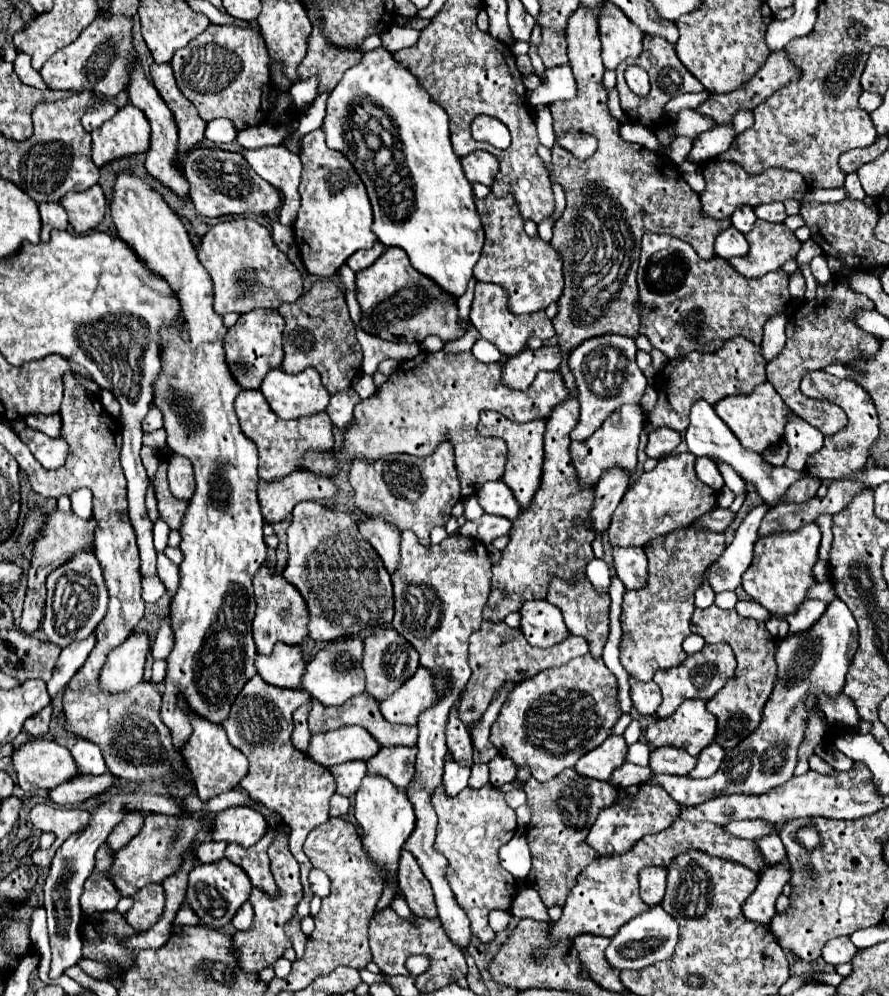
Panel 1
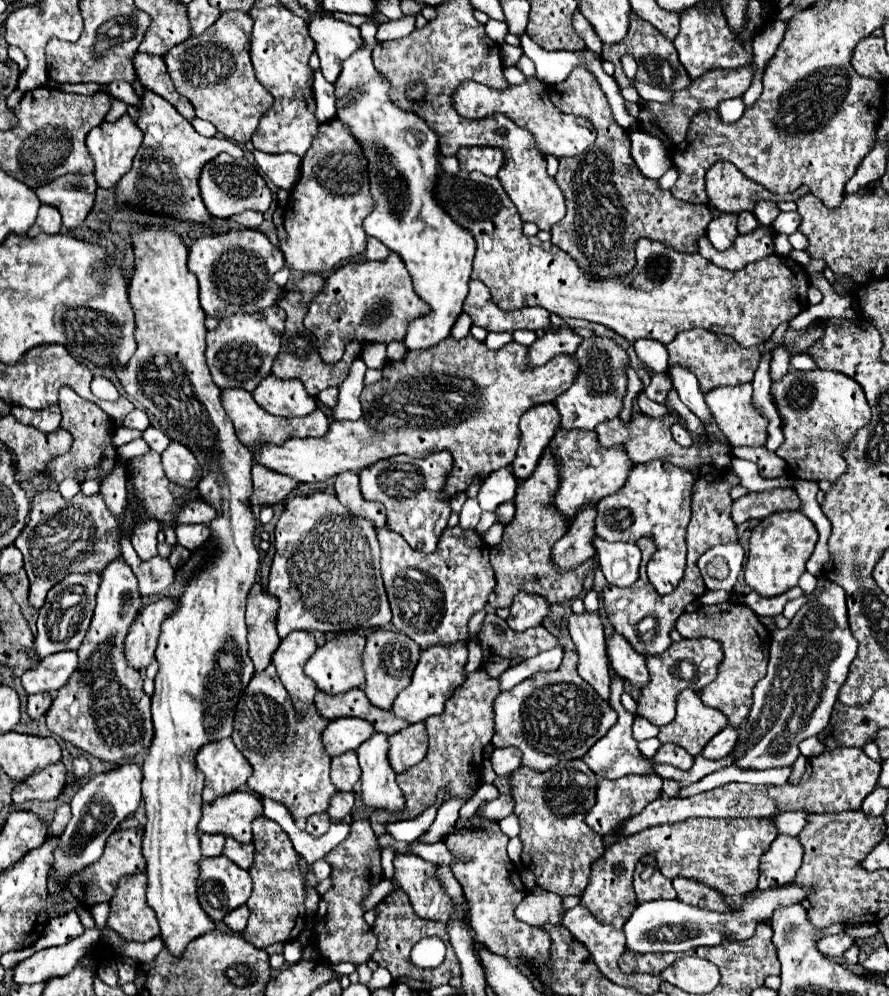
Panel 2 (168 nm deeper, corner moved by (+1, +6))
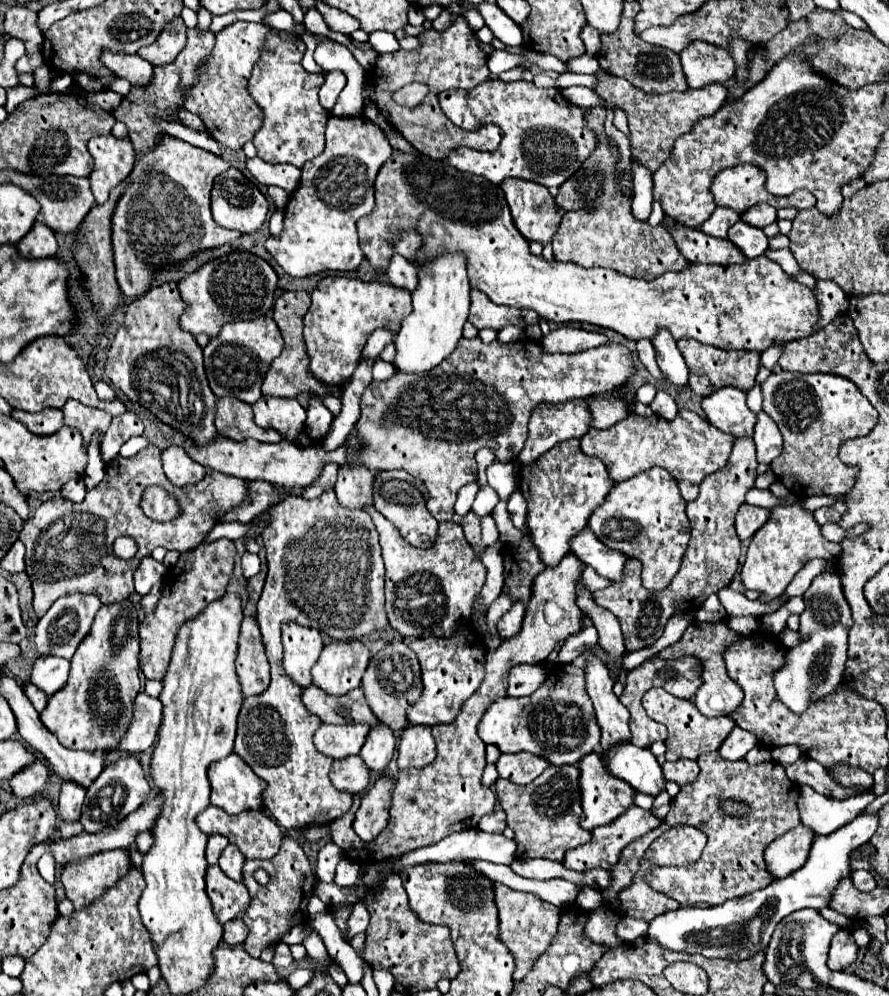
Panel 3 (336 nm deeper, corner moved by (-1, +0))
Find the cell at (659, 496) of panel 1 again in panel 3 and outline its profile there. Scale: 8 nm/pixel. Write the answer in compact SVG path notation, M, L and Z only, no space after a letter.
M651 468L615 484L603 500L603 506L591 514L587 526L605 546L643 562L643 586L647 590L663 590L677 574L691 536L685 506L687 502L681 498L671 474L663 468Z

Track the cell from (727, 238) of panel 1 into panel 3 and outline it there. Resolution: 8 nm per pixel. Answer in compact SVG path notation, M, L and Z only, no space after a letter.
M717 206L715 212L707 218L707 222L701 224L701 230L709 236L715 236L715 238L727 238L727 230L739 222L739 214L731 208L723 208L723 206Z

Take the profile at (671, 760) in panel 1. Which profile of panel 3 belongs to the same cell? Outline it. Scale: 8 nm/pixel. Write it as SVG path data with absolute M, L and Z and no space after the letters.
M677 760L677 762L665 762L663 764L665 780L671 780L679 786L695 782L697 774L699 774L699 766L695 760Z

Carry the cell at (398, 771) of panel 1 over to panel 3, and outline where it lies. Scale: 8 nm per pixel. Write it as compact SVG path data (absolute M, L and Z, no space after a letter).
M407 726L399 748L397 748L397 766L403 768L423 768L433 762L437 750L435 750L435 738L431 736L431 728L427 726Z

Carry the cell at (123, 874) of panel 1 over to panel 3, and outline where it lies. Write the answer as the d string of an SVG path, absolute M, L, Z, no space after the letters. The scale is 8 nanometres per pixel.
M111 850L71 862L61 872L65 896L73 902L75 910L81 910L115 886L115 882L129 870L131 862L127 850Z

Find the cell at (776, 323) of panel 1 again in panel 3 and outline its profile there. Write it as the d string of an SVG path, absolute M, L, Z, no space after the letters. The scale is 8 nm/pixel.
M765 412L757 414L753 442L757 446L757 462L761 464L771 464L783 450L783 438L779 434L779 428L771 418L767 418Z

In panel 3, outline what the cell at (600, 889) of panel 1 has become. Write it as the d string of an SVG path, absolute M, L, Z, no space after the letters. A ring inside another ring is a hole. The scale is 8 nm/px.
M719 752L701 754L697 758L699 762L699 776L693 784L683 786L679 794L671 802L671 810L663 824L659 824L649 834L637 838L631 842L617 862L617 866L611 870L613 882L607 890L603 890L605 906L615 906L615 898L619 890L627 888L639 870L641 858L645 854L645 848L651 846L653 840L657 840L663 832L667 832L673 824L691 824L697 826L707 834L707 846L697 862L689 866L659 866L652 869L644 876L654 890L664 893L679 902L681 906L717 906L725 900L745 896L753 890L769 886L775 878L767 874L767 864L763 860L763 850L767 844L787 830L795 828L799 820L799 786L791 782L785 776L785 768L777 762L761 762L761 764L749 764L745 760L729 762L719 756ZM725 800L737 800L745 802L749 806L747 814L727 814L721 808L721 802Z

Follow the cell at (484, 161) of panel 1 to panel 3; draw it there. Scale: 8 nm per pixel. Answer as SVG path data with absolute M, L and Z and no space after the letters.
M487 80L471 90L443 92L439 102L449 120L459 128L479 128L491 122L503 130L505 136L493 152L455 148L447 156L457 170L479 174L495 184L501 184L505 178L521 178L539 182L545 188L559 188L597 146L597 134L585 124L587 110L569 104L557 88L537 88L525 80Z

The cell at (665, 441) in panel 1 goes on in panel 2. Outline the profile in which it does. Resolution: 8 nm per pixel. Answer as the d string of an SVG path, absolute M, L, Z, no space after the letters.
M673 414L665 416L665 418L651 418L651 416L637 416L631 420L629 428L625 430L625 424L619 420L619 418L613 418L605 424L599 424L595 428L595 432L599 434L599 442L601 446L613 446L613 444L625 444L627 452L629 452L629 458L633 464L643 464L643 462L651 462L651 460L667 460L679 468L687 468L695 474L695 478L701 478L705 476L707 472L713 472L713 470L719 470L719 468L727 468L729 462L731 462L731 454L729 454L729 448L724 443L721 443L715 437L708 437L707 440L699 440L698 442L706 444L693 444L693 448L683 448L679 446L673 436L671 436L671 424L675 424L677 418Z

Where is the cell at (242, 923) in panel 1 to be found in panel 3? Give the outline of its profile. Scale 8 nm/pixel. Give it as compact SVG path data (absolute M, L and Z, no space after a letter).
M235 918L235 920L227 922L227 924L223 926L223 930L225 930L223 942L227 942L229 946L243 944L245 938L247 938L247 934L249 934L249 930L247 930L247 926L245 926L245 922L243 922L241 918Z

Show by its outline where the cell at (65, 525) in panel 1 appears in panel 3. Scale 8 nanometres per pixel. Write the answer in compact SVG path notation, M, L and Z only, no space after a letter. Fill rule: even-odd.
M149 444L147 448L143 448L133 458L117 456L113 462L107 464L105 478L95 488L87 490L87 496L85 496L83 502L75 504L75 502L65 500L65 498L53 498L49 502L43 502L35 510L35 514L29 520L25 520L23 530L19 534L19 540L27 548L25 562L27 562L27 574L31 578L33 592L35 592L35 598L33 598L35 614L41 618L51 608L51 604L57 598L69 596L69 594L75 594L75 592L95 594L95 596L99 596L99 600L103 604L115 604L115 602L121 602L121 600L129 598L133 594L133 574L139 568L139 562L141 562L143 556L149 556L153 552L153 548L157 548L157 546L163 546L165 550L177 550L177 552L189 552L189 550L197 548L205 540L209 530L221 520L221 516L227 510L239 506L247 496L249 496L249 490L247 490L245 480L231 478L231 476L225 476L221 472L209 472L195 486L185 486L185 488L173 486L167 480L167 476L163 474L161 450L155 444ZM149 484L157 484L157 486L165 488L167 492L171 492L179 500L181 516L175 518L175 522L171 522L171 524L157 524L157 522L149 520L143 514L139 502L141 502L141 494L143 494L145 486L149 486ZM117 536L131 536L139 544L139 552L129 562L119 560L113 554L113 540Z

